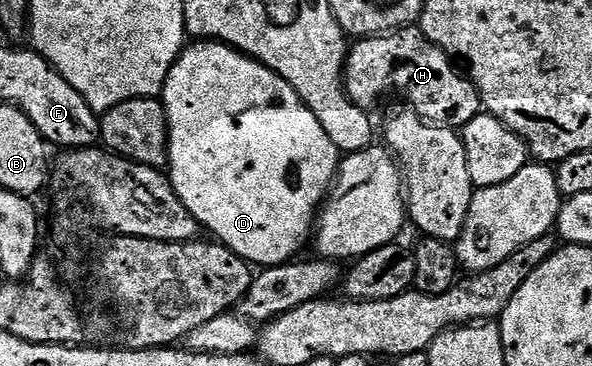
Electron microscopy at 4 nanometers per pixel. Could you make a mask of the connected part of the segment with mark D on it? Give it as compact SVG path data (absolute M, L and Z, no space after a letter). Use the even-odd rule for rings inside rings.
M197 41L186 46L167 77L163 102L169 126L169 161L167 164L169 183L175 189L179 201L183 201L183 205L187 205L191 217L195 217L195 221L200 223L206 232L210 231L213 234L210 236L216 242L231 248L240 259L250 265L258 263L256 266L264 269L278 267L280 263L296 260L302 254L302 252L300 253L301 246L308 239L310 242L311 236L314 234L315 224L319 219L319 208L324 204L333 186L339 166L337 146L335 141L331 141L331 137L327 137L327 133L323 130L322 116L311 113L311 109L307 109L307 105L298 97L295 89L291 89L291 85L287 85L287 81L283 81L283 77L279 77L274 71L267 69L262 63L258 63L256 59L241 54L234 47L228 47L227 44L216 41Z

